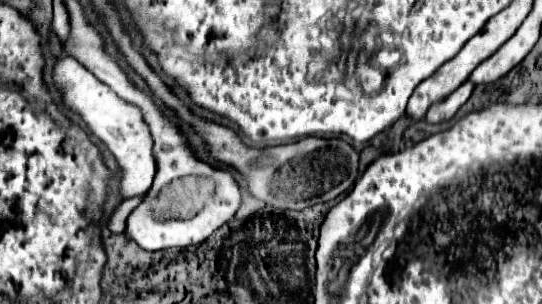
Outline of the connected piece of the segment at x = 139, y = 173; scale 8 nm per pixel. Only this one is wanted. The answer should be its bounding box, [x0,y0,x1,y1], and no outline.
[52,56,156,200]

